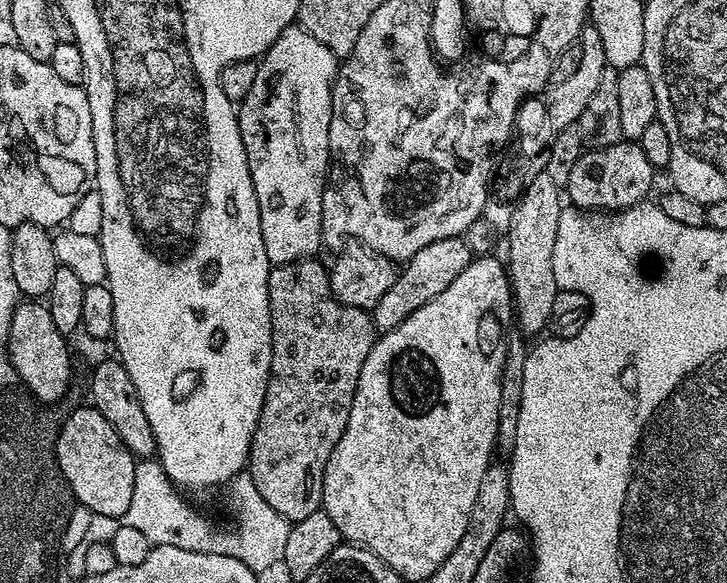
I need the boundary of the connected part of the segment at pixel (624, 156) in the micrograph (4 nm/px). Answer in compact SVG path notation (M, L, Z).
M621 142L605 148L585 150L570 170L570 182L566 189L573 205L592 214L619 214L645 199L652 188L654 169L650 158L642 154L638 142Z

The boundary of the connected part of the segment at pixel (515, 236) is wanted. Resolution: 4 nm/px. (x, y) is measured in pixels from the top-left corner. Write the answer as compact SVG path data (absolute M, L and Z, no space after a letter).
M547 174L534 178L534 182L530 182L530 186L522 194L522 198L518 202L518 206L514 210L514 218L510 218L510 230L506 237L506 248L508 244L508 260L506 259L506 267L508 269L508 281L512 283L512 302L514 305L514 324L517 329L525 337L531 338L531 336L539 337L541 333L547 329L548 319L550 318L550 310L554 307L554 298L558 291L556 283L554 282L554 238L558 238L558 218L560 217L560 209L562 207L562 190L558 186L554 186L553 180L548 177Z

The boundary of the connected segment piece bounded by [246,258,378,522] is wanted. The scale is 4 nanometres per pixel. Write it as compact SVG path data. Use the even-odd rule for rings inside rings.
M309 258L277 264L268 273L272 361L246 465L246 472L252 476L254 486L267 505L289 522L321 511L326 462L334 446L338 446L338 438L342 438L346 422L350 422L350 406L354 402L362 366L378 339L371 311L338 302L330 290L325 265L323 268L318 261Z

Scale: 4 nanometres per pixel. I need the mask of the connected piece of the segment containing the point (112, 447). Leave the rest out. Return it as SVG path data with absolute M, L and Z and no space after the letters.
M82 406L79 412L67 413L57 434L57 460L75 496L75 503L82 509L89 508L93 517L116 516L123 518L130 507L134 491L134 472L137 457L132 455L118 438L114 426L91 406Z

